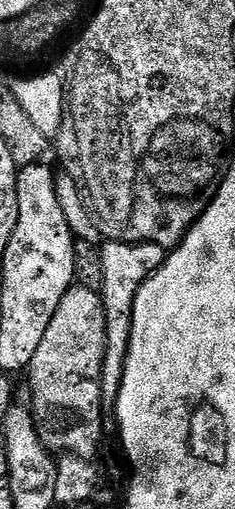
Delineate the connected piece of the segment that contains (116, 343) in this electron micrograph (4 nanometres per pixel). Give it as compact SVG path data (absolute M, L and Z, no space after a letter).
M106 241L100 247L103 260L103 284L99 291L107 316L107 340L101 373L101 409L116 411L117 389L121 386L125 371L125 357L129 351L129 337L133 326L133 305L139 288L154 274L167 257L166 247L154 242L114 242Z

